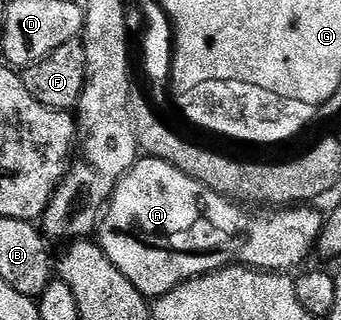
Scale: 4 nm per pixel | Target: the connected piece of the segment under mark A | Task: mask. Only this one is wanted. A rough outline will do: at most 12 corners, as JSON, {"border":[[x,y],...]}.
{"border":[[160,159],[115,184],[97,242],[154,301],[223,267],[294,272],[314,206],[254,210]]}

